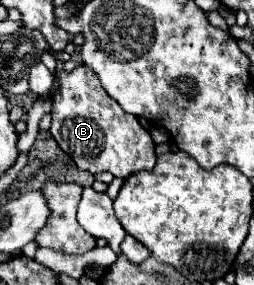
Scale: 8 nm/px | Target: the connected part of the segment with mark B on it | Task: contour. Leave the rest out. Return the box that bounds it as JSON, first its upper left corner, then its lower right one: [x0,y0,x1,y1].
[49,66,157,178]

